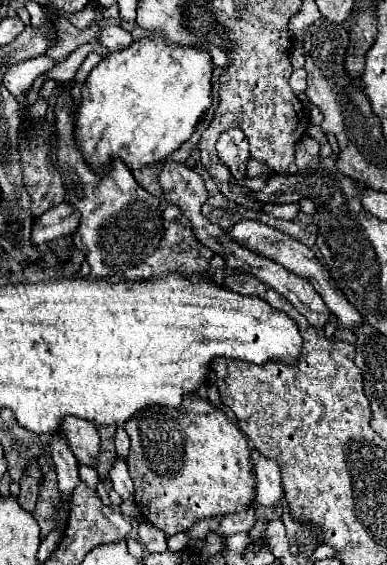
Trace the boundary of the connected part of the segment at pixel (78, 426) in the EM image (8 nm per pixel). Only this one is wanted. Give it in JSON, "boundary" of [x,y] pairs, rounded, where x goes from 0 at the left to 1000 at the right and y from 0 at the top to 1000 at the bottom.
{"boundary":[[[176,735],[160,745],[160,766],[181,784],[191,809],[217,823],[248,827],[248,809],[258,795],[258,773],[248,752],[227,749],[222,742],[196,742]]]}

